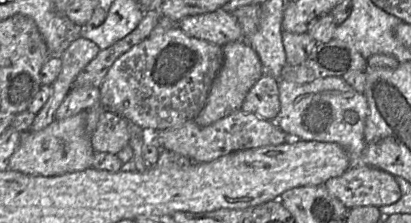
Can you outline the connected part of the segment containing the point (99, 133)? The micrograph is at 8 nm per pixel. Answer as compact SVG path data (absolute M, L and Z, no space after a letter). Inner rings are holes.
M104 111L91 136L94 152L116 154L129 144L128 121L123 117Z

